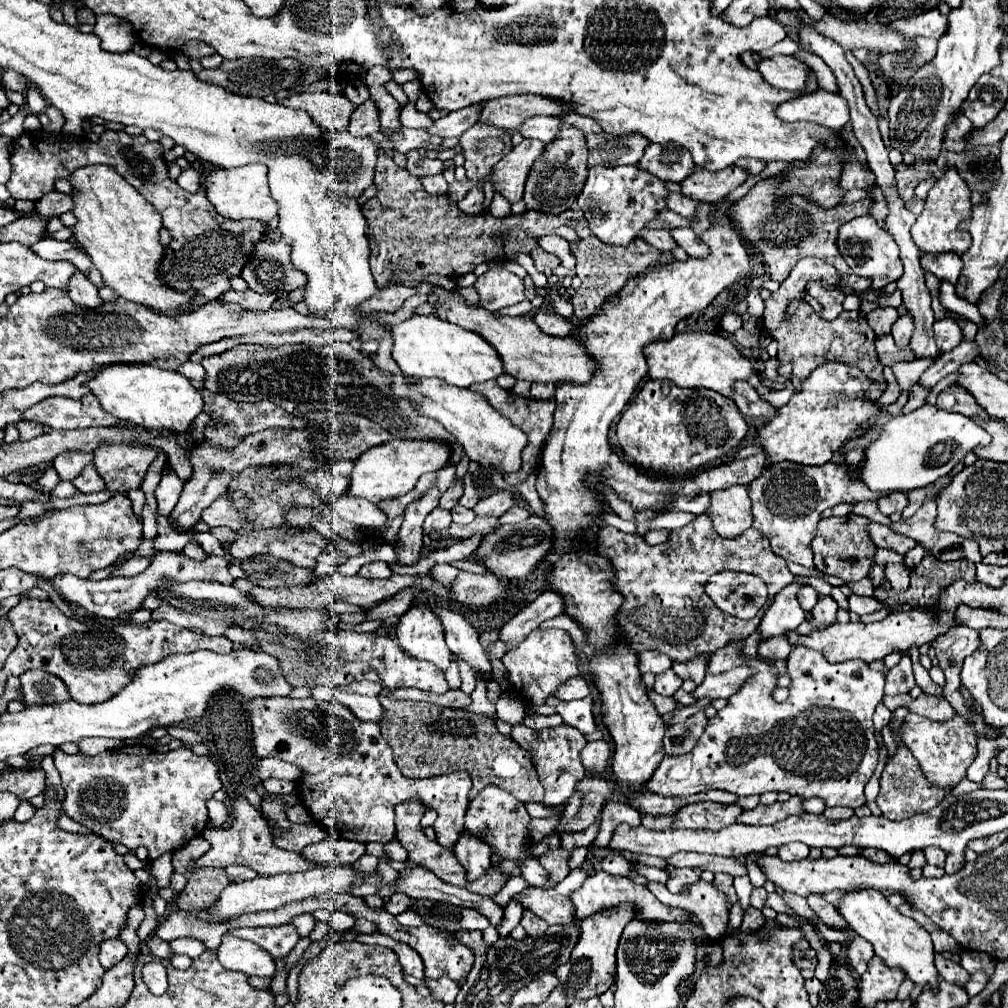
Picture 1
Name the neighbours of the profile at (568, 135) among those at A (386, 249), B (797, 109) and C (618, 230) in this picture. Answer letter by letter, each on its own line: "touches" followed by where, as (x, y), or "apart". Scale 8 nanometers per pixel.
A: touches (550, 212)
B: apart
C: touches (582, 187)

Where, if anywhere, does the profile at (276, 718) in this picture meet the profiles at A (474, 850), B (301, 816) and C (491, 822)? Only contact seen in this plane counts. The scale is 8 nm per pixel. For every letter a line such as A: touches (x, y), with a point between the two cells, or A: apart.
A: touches (457, 840)
B: touches (307, 810)
C: touches (464, 814)

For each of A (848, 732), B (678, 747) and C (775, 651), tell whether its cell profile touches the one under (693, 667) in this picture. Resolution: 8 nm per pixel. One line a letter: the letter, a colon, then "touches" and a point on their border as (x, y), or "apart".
A: touches (706, 663)
B: apart
C: apart

